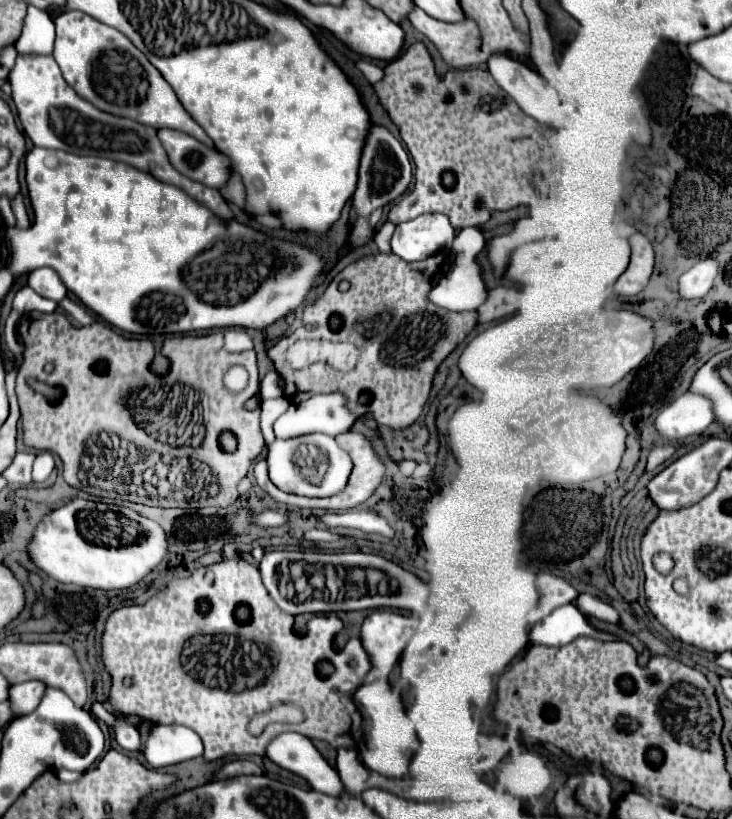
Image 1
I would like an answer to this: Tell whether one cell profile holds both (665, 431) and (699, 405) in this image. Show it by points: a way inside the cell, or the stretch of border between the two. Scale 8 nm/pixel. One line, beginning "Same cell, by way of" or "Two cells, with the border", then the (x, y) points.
Same cell, by way of (666, 430)

